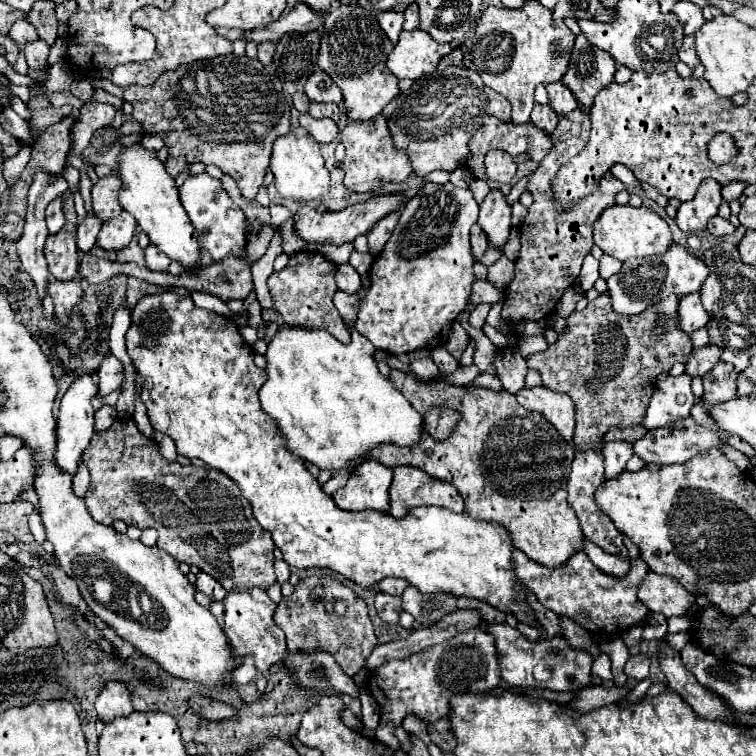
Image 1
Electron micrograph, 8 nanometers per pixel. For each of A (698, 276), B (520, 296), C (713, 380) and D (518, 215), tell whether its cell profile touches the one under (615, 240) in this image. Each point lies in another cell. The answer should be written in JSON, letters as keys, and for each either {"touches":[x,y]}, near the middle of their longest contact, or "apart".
{"A":{"touches":[649,256]},"B":{"touches":[595,222]},"C":"apart","D":"apart"}

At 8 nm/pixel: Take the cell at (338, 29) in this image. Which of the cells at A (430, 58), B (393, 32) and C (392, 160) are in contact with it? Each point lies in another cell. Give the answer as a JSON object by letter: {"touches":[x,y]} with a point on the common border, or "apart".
{"A":{"touches":[388,67]},"B":{"touches":[384,32]},"C":{"touches":[365,120]}}

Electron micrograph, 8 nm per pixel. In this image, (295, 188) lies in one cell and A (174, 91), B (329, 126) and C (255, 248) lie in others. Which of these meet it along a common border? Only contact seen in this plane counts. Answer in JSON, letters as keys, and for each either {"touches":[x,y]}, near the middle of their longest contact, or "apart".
{"A":{"touches":[272,143]},"B":{"touches":[313,138]},"C":"apart"}

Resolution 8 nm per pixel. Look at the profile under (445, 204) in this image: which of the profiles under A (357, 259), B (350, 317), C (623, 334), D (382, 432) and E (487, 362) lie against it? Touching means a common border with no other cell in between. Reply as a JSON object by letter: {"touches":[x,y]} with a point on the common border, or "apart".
{"A":{"touches":[371,265]},"B":{"touches":[358,312]},"C":"apart","D":{"touches":[365,337]},"E":{"touches":[460,312]}}

